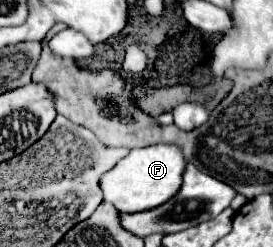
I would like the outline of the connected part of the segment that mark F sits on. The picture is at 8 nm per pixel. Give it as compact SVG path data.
M155 144L147 148L133 148L99 180L103 200L111 202L119 212L141 212L161 202L167 202L181 188L181 174L185 170L185 158L177 146Z

